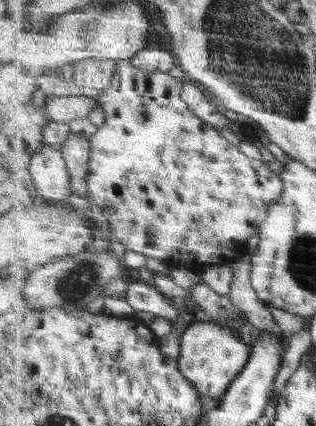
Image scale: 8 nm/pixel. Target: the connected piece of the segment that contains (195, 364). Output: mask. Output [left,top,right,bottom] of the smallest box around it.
[178,316,253,401]

